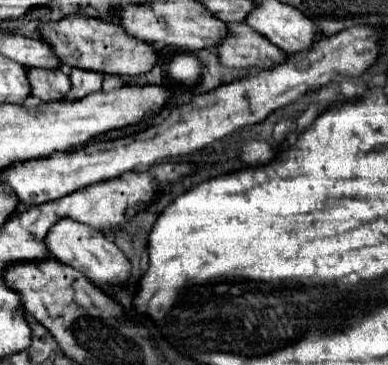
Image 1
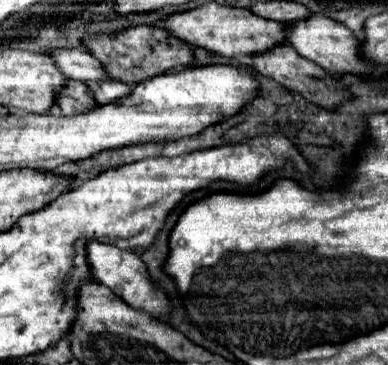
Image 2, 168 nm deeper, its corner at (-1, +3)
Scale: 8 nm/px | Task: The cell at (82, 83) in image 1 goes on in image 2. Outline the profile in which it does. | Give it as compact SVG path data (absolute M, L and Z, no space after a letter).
M107 80L107 82L99 82L93 86L95 98L99 104L111 104L111 100L119 100L119 96L127 96L127 92L131 92L133 86L123 84L119 80Z

